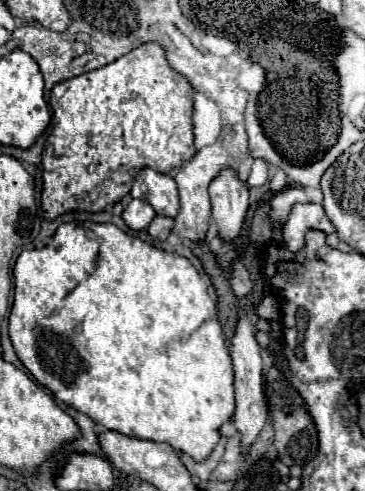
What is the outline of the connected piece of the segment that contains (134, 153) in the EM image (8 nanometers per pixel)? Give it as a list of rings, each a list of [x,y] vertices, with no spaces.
[[[146,42],[146,44],[140,44],[138,48],[134,48],[132,52],[124,54],[122,58],[114,60],[112,64],[106,64],[102,68],[96,68],[92,72],[86,72],[86,74],[80,74],[80,76],[74,76],[70,80],[64,80],[64,82],[58,82],[54,88],[52,88],[52,94],[50,94],[50,106],[52,106],[52,118],[54,118],[54,124],[52,124],[52,130],[44,142],[44,150],[42,150],[42,180],[44,180],[44,188],[42,188],[42,210],[44,210],[44,218],[46,220],[56,220],[58,216],[70,212],[70,210],[88,210],[88,212],[100,212],[100,210],[106,210],[106,208],[112,208],[116,202],[120,202],[126,194],[130,194],[130,186],[136,178],[136,174],[142,170],[142,168],[154,168],[156,172],[160,174],[168,174],[170,170],[182,166],[184,162],[188,162],[194,154],[196,154],[196,148],[194,148],[194,134],[192,134],[192,102],[194,102],[194,88],[192,84],[188,82],[188,78],[184,78],[182,74],[174,72],[166,60],[166,52],[160,44],[156,42]]]

